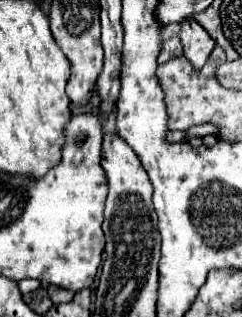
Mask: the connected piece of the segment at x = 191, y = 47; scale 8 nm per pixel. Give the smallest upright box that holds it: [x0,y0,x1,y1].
[180,18,214,70]

